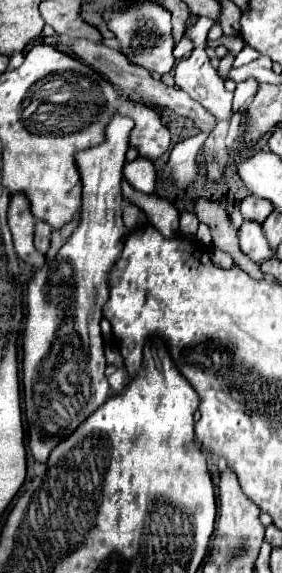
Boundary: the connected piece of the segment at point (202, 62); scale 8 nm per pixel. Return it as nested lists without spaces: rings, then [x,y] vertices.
[[[196,18],[188,28],[186,28],[186,36],[192,40],[194,50],[188,58],[184,58],[182,62],[176,64],[176,86],[182,88],[184,92],[188,92],[196,102],[200,102],[208,112],[212,112],[218,120],[232,120],[232,116],[236,114],[232,110],[232,92],[228,92],[224,88],[224,80],[218,76],[218,72],[212,68],[210,58],[206,54],[206,40],[208,40],[208,32],[212,28],[212,20],[208,18]]]

